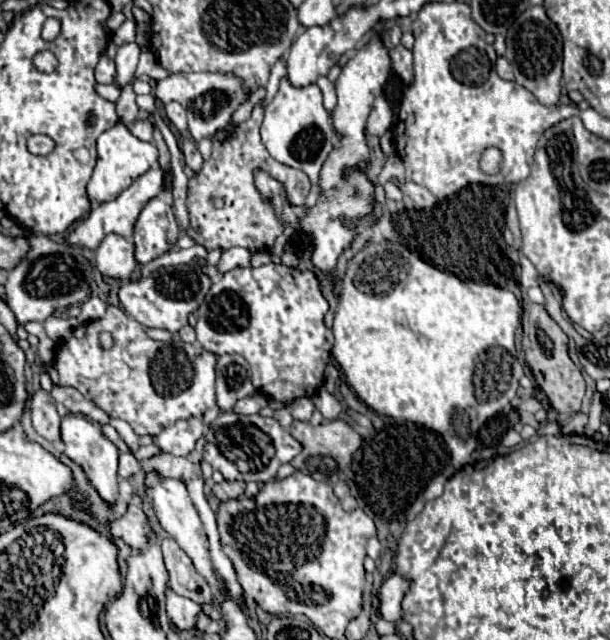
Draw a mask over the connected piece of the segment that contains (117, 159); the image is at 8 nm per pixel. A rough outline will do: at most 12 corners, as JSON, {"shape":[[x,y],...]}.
{"shape":[[123,123],[97,139],[87,197],[115,199],[157,163]]}

